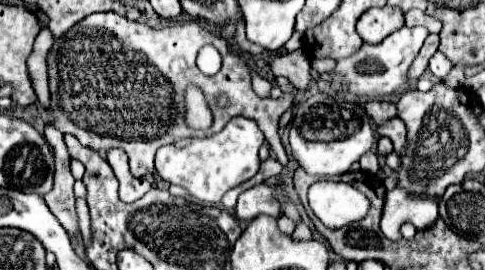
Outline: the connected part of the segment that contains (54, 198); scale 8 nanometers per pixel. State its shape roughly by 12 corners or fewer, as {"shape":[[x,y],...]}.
{"shape":[[51,124],[45,138],[55,154],[49,210],[71,238],[79,234],[73,174],[63,134]]}

